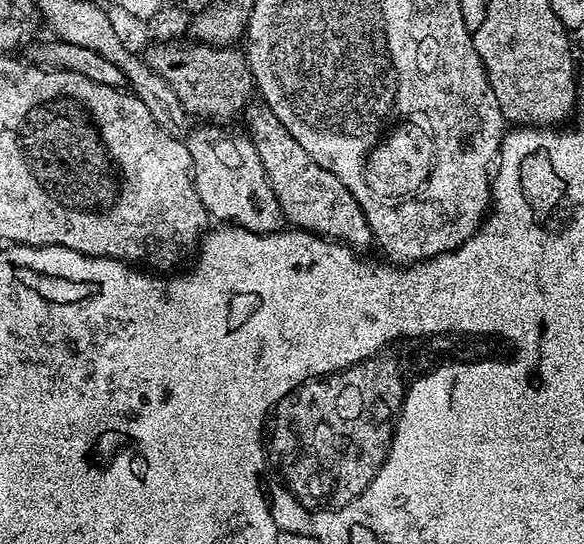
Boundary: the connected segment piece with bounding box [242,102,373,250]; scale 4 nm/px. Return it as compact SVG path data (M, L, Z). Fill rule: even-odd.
M249 103L242 113L242 120L248 123L247 135L256 148L258 158L262 158L262 170L266 170L266 178L274 190L274 198L278 198L278 206L284 211L285 221L293 229L312 232L326 240L347 244L353 250L361 250L360 248L373 243L372 227L366 222L366 214L362 206L358 206L354 194L350 194L350 190L346 190L346 186L342 186L342 182L338 182L338 178L334 178L330 170L318 166L318 162L314 162L314 158L310 158L310 154L306 154L302 146L298 146L294 134L290 134L290 130L286 130L286 126L278 122L278 114L274 114L268 104Z

